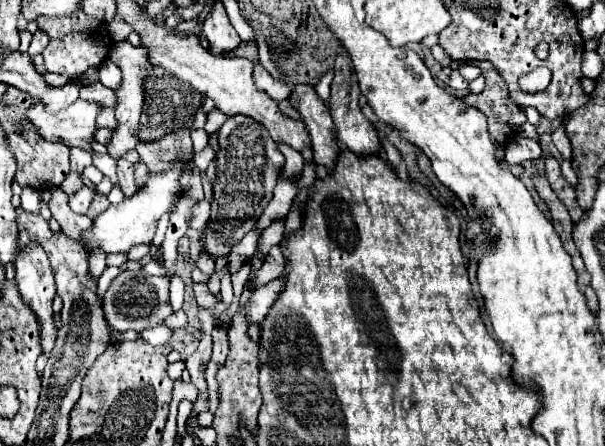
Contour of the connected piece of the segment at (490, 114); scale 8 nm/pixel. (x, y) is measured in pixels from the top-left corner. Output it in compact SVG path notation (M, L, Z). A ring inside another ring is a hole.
M488 71L486 87L478 95L462 97L466 105L480 109L488 119L488 133L496 145L496 157L504 159L504 149L514 135L514 127L526 123L524 111L510 99L504 79L496 71Z

